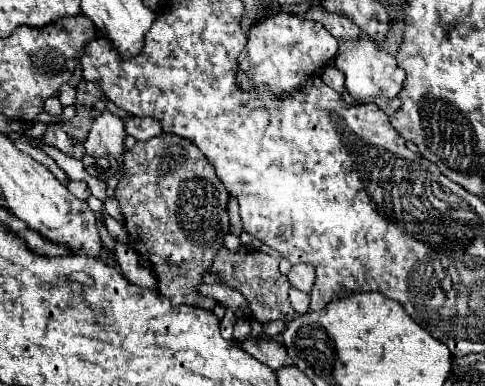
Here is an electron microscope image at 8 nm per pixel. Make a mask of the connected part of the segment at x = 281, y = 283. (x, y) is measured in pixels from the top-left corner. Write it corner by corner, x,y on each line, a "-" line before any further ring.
222,246
214,256
210,272
220,278
218,284
238,290
248,300
252,318
258,320
260,324
268,324
272,320
292,320
292,316
296,314
294,308
290,306
290,298
288,298
288,294
290,294
288,278
284,274
280,274
278,260
264,252
258,252
258,250
246,248
246,246
240,246
236,252
232,252
226,246

